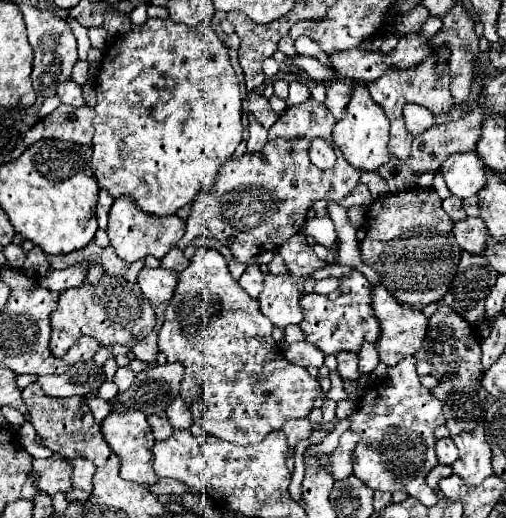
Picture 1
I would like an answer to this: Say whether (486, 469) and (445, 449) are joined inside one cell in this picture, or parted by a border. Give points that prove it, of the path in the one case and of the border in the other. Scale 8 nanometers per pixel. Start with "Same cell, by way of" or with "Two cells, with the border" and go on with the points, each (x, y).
Two cells, with the border (452, 466), (452, 463), (454, 463), (454, 461), (456, 461), (456, 459), (459, 457), (459, 451), (456, 447), (456, 444), (454, 443), (453, 438)

